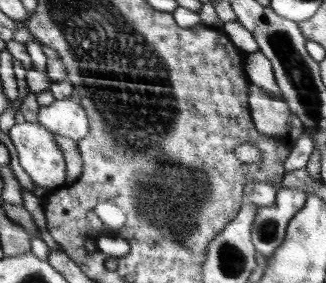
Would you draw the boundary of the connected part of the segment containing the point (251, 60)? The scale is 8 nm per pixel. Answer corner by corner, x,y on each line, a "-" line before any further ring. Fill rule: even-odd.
249,53
244,62
250,83
262,87
262,89
268,91
268,95
278,97
286,103
276,83
271,61
263,53

